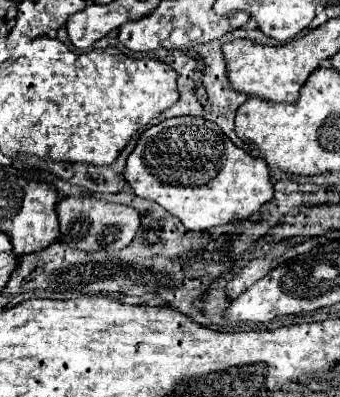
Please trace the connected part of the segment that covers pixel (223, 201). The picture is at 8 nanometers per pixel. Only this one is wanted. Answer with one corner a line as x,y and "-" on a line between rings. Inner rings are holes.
199,116
167,118
147,128
127,158
125,180
139,198
161,204
189,230
245,220
273,198
267,162
237,148
217,124

